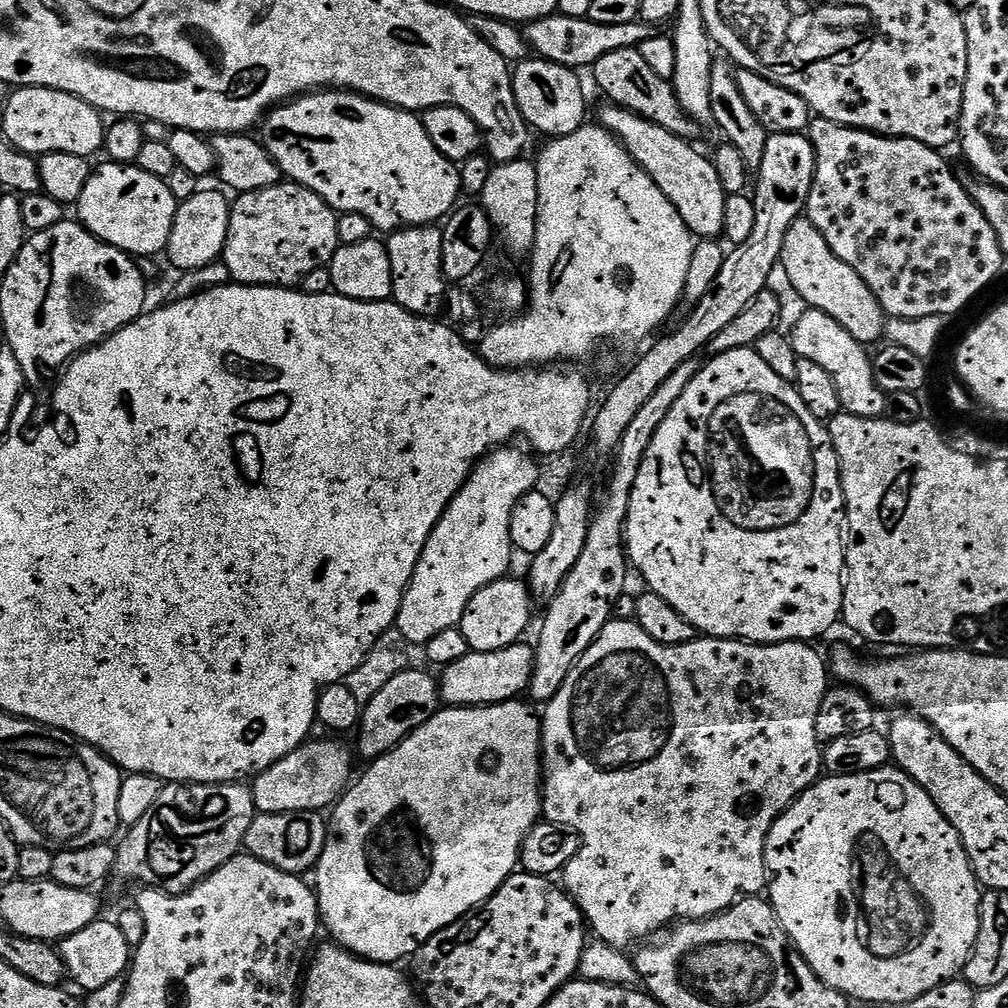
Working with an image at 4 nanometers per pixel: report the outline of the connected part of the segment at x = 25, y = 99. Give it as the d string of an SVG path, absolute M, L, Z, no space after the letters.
M16 88L9 95L8 103L3 105L2 112L4 112L2 135L19 152L25 152L28 156L39 158L51 152L61 152L62 154L78 154L92 158L95 157L95 152L99 153L103 149L106 131L105 117L92 105L77 96L59 92L53 88Z

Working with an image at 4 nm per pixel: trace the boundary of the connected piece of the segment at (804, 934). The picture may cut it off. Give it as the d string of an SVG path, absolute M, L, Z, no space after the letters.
M889 766L887 768L879 768L876 772L863 772L862 774L854 774L853 776L825 775L823 778L817 780L812 787L804 791L774 822L774 826L766 838L764 860L768 863L770 873L770 893L772 892L772 896L770 895L770 903L772 909L776 912L776 917L780 920L780 925L784 927L786 934L792 939L792 943L796 945L797 950L802 954L804 961L812 967L816 977L826 986L830 986L834 990L844 993L845 996L851 998L853 1001L865 1000L868 1004L900 1004L900 1006L907 1006L914 998L926 994L926 990L938 986L944 980L959 977L961 973L963 973L964 963L968 961L968 956L972 953L972 947L976 945L978 930L980 929L980 898L982 895L982 885L974 874L972 863L968 861L968 855L964 849L963 842L960 840L958 830L954 830L954 826L942 814L942 810L938 810L938 806L932 801L930 794L926 794L926 790L922 790L922 786L918 786L914 783L914 781L912 781L907 774L900 771L899 768Z

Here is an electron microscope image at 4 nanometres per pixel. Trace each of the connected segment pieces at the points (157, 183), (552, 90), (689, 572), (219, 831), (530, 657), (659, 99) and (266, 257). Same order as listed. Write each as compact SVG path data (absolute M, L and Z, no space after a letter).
M104 162L92 173L78 205L79 223L102 242L127 252L133 258L156 256L165 251L174 226L178 201L167 183L130 164Z
M529 58L515 65L512 74L514 98L524 120L533 129L545 132L545 137L569 136L584 127L584 88L575 71L549 60Z
M755 347L732 348L729 352L724 352L721 356L713 358L709 364L705 363L700 372L682 390L682 398L674 402L670 414L666 414L666 422L658 426L658 434L654 434L654 442L650 442L650 450L646 450L646 458L642 458L642 470L638 470L638 482L634 482L634 490L630 494L630 510L628 511L628 525L624 527L624 538L626 541L626 551L631 567L640 571L640 576L645 580L647 591L658 594L658 598L666 598L686 622L690 622L696 628L697 633L703 634L708 638L717 640L746 640L749 644L784 644L788 640L799 640L801 642L816 642L819 636L824 636L832 627L835 626L836 620L841 619L844 610L844 585L846 583L846 513L844 511L844 491L840 485L840 459L836 453L835 446L832 445L832 433L802 402L799 392L789 381L778 378L766 362L758 355Z
M165 783L158 802L150 806L150 814L127 829L128 837L118 844L115 875L162 892L187 892L243 849L246 830L250 830L250 822L257 815L247 783Z
M517 642L494 652L469 650L466 658L458 658L458 662L443 669L439 681L441 701L453 708L491 708L507 700L523 697L536 670L533 645L524 643Z
M639 48L614 50L614 54L598 58L598 62L590 69L590 75L596 79L601 94L608 99L605 101L611 102L615 107L638 114L683 140L692 142L697 139L695 136L699 134L701 125L682 111L676 89L669 81L658 78L658 74L650 70L650 66L646 66L646 58L642 58Z
M281 182L270 186L266 190L239 193L235 199L233 199L230 204L232 213L230 214L230 226L226 234L226 246L224 247L224 255L222 257L223 264L228 268L228 275L235 283L259 286L262 288L286 288L299 285L306 278L306 274L310 274L310 270L331 265L336 249L341 245L340 239L338 238L338 213L336 209L331 208L321 196L314 194L314 190L303 188L300 184Z

